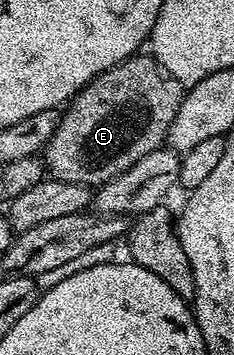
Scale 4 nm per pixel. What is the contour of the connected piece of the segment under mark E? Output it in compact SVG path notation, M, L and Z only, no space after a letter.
M140 52L114 68L102 72L90 80L67 103L66 109L59 115L56 130L44 146L42 157L47 173L58 180L82 184L89 188L99 188L118 176L130 164L138 164L142 156L161 149L168 137L168 129L178 116L178 104L182 104L185 87L180 85L166 68L162 68L155 58Z

